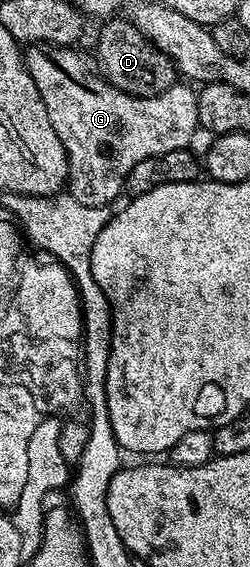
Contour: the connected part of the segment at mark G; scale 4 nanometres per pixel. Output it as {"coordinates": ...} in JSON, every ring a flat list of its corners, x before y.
{"coordinates":[[34,44,25,51,26,67,32,76,32,80,36,80,36,88,40,92,40,96,44,100,44,108,48,108,48,120,52,124,52,128,56,132,56,136,60,136,60,144,64,144,64,152,66,153,66,172,68,175,68,194,69,197,80,200,80,204,88,204,89,206,109,207,109,202,114,202,118,198,118,193,122,194,126,189,126,181,129,172,136,164,142,160,148,160,150,157,158,157,168,152,176,152,177,150,187,149,194,138,194,133,199,133,198,124,198,95,195,87,190,84,176,84,172,88,168,88,164,92,160,92,156,98,141,98,140,96,132,96,120,92,112,84,108,84,101,73,92,71,86,67,86,62,77,54,74,48,43,48,41,45]]}

